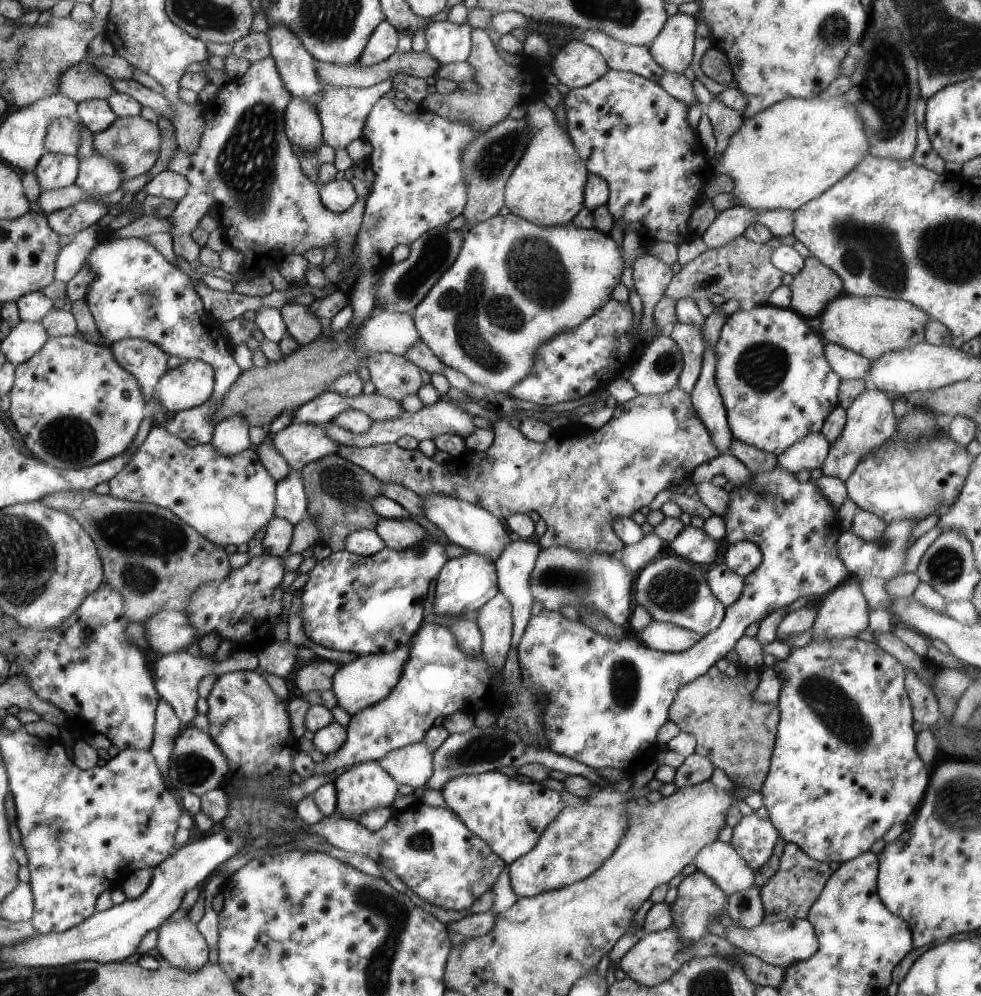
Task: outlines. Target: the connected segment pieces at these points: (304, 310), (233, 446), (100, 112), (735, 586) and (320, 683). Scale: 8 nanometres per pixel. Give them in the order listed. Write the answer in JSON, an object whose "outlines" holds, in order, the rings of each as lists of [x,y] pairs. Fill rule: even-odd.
{"outlines":[[[[286,303],[282,315],[288,326],[288,335],[295,337],[300,345],[308,345],[321,336],[321,320],[309,312],[309,305]]],[[[231,415],[217,424],[211,443],[223,454],[239,454],[253,446],[249,438],[249,428],[251,424],[244,415]]],[[[91,99],[78,103],[78,118],[94,134],[108,129],[119,116],[108,99]]],[[[725,563],[715,564],[711,569],[705,570],[704,577],[712,589],[712,593],[727,608],[732,605],[744,589],[744,577],[740,577],[729,570]]],[[[317,658],[296,669],[293,679],[302,694],[313,690],[332,690],[334,676],[340,670],[340,664],[328,659]]]]}

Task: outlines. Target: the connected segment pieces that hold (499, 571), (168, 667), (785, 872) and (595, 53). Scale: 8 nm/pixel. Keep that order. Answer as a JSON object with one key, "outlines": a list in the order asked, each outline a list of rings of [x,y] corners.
{"outlines":[[[[537,538],[509,541],[504,552],[494,560],[499,592],[512,603],[513,650],[529,620],[532,602],[529,575],[540,549]]],[[[237,649],[228,659],[219,662],[207,657],[189,654],[186,650],[153,655],[157,690],[160,691],[161,698],[169,702],[174,708],[176,715],[183,721],[185,726],[189,726],[193,716],[197,714],[197,700],[200,697],[198,686],[204,676],[214,673],[220,677],[233,671],[253,671],[257,669],[259,662],[257,653],[244,649]]],[[[785,843],[777,870],[760,886],[763,923],[776,923],[792,918],[805,919],[808,916],[809,907],[815,902],[829,874],[831,870],[827,863],[819,864],[816,859],[809,858],[809,855],[796,844]]],[[[577,40],[561,45],[553,54],[549,68],[554,82],[569,89],[591,85],[609,70],[600,51]]]]}

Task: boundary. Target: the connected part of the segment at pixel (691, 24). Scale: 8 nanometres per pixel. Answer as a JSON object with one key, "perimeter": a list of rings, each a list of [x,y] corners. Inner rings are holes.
{"perimeter":[[[681,13],[668,16],[660,33],[647,45],[653,60],[663,70],[682,73],[690,65],[695,40],[695,21],[691,15]]]}

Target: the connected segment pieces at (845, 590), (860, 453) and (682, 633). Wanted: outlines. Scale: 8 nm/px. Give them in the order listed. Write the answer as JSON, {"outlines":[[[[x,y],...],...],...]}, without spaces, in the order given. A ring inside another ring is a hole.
{"outlines":[[[[849,576],[817,601],[811,641],[855,637],[866,626],[868,606],[860,582]]],[[[867,387],[853,402],[846,411],[846,424],[839,438],[831,443],[826,459],[820,466],[822,474],[843,481],[851,476],[853,469],[865,455],[876,447],[887,442],[896,432],[895,416],[893,415],[892,396],[884,391]]],[[[653,620],[637,632],[639,641],[645,646],[666,653],[678,653],[687,650],[702,637],[692,630]]]]}

